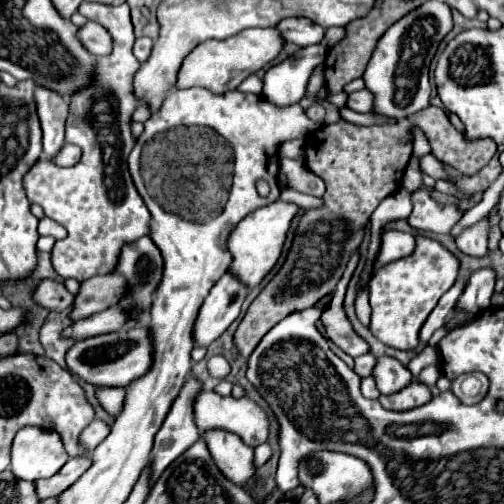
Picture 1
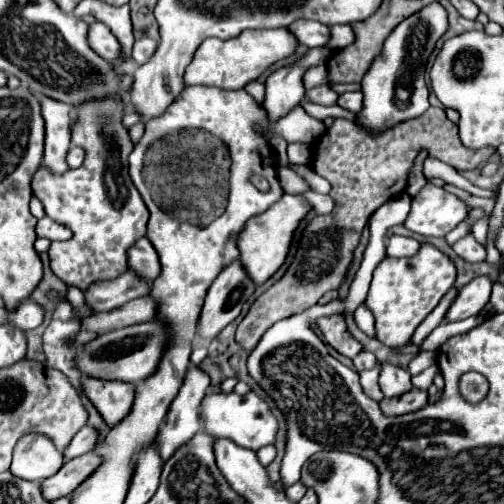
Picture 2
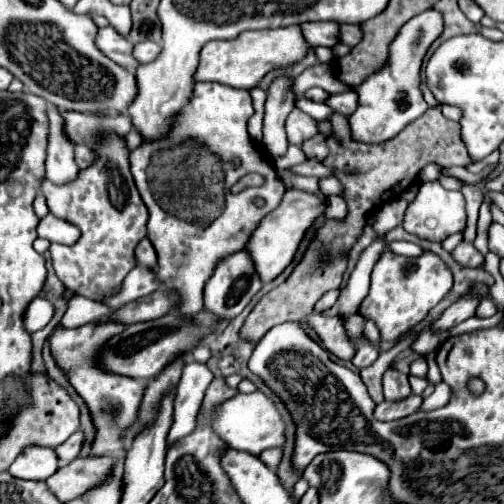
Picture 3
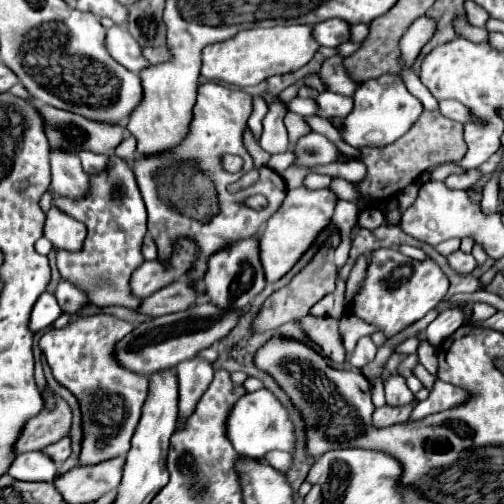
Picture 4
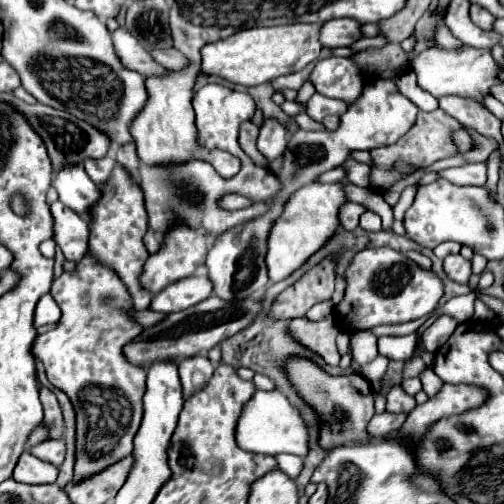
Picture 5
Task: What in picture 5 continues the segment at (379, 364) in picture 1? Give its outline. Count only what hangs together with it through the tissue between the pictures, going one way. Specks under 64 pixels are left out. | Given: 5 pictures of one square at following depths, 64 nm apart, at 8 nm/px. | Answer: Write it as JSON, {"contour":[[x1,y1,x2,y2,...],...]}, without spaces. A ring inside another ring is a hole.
{"contour":[[400,384,390,386,386,400,388,400,386,404,388,412,412,412,412,408,416,406,416,400,410,394,406,394]]}

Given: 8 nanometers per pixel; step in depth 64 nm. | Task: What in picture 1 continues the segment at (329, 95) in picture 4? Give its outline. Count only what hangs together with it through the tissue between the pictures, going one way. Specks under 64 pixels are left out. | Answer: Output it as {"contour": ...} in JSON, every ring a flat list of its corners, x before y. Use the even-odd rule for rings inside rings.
{"contour":[[364,88,360,92,352,92,348,96,346,106,354,112,372,112,374,110,374,94,368,88]]}

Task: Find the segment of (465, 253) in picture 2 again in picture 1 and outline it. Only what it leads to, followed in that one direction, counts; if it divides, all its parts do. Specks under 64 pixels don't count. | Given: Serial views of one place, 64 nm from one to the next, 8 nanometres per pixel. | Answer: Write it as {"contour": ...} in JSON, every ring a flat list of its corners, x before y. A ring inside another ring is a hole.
{"contour":[[490,216,468,226,456,238,456,244,462,252,466,252,470,256,484,256,488,252,488,234,490,234]]}

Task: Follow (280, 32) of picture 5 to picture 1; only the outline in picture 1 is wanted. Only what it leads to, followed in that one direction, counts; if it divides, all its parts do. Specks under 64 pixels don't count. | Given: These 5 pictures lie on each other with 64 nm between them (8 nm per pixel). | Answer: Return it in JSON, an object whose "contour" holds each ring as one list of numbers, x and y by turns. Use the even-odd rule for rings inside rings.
{"contour":[[248,28,232,38,226,40,206,40,198,44,182,62,174,90,184,90,184,88,206,88,214,94,224,94,228,90,236,90,238,84,248,76,258,72,264,64,274,60,278,52,282,50,284,40,276,32,276,28]]}

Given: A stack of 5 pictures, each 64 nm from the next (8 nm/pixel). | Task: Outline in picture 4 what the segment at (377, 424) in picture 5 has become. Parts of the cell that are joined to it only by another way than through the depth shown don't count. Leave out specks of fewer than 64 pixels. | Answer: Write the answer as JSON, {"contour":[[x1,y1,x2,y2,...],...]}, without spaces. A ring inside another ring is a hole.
{"contour":[[414,400,412,404,404,404,404,406,388,406,388,404,384,404,384,406,374,410,374,422,378,426,392,426,392,424,406,422,416,404,418,404,418,400]]}

